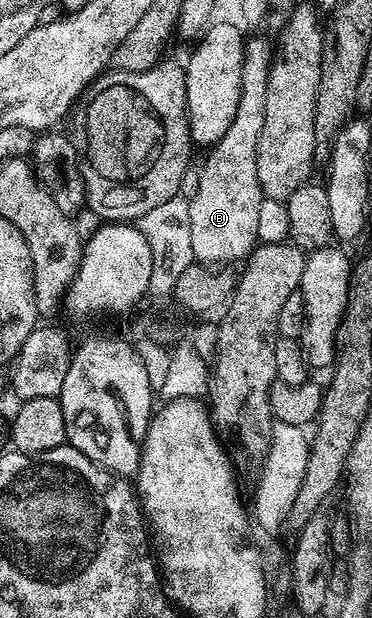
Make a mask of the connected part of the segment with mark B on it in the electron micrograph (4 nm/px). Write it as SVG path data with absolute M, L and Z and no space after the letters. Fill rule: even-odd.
M266 37L245 38L244 63L240 75L240 104L224 139L209 150L206 166L198 177L194 194L189 194L188 224L192 226L192 251L198 263L235 263L250 256L259 244L256 222L262 202L260 179L256 175L256 143L264 128L264 99L268 95L270 64L275 46Z

